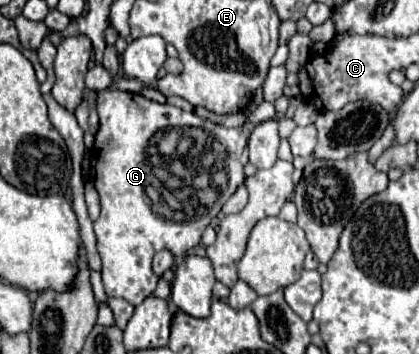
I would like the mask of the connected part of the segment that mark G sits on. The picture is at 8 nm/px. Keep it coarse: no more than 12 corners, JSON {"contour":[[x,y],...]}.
{"contour":[[99,91],[107,297],[137,306],[243,183],[243,129]]}

